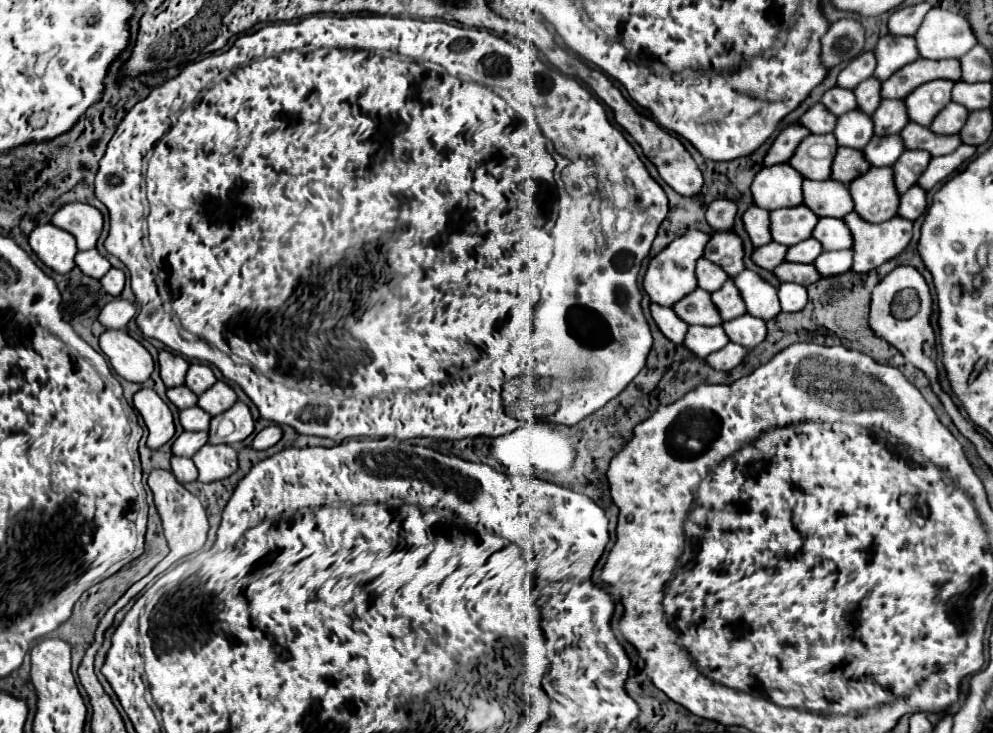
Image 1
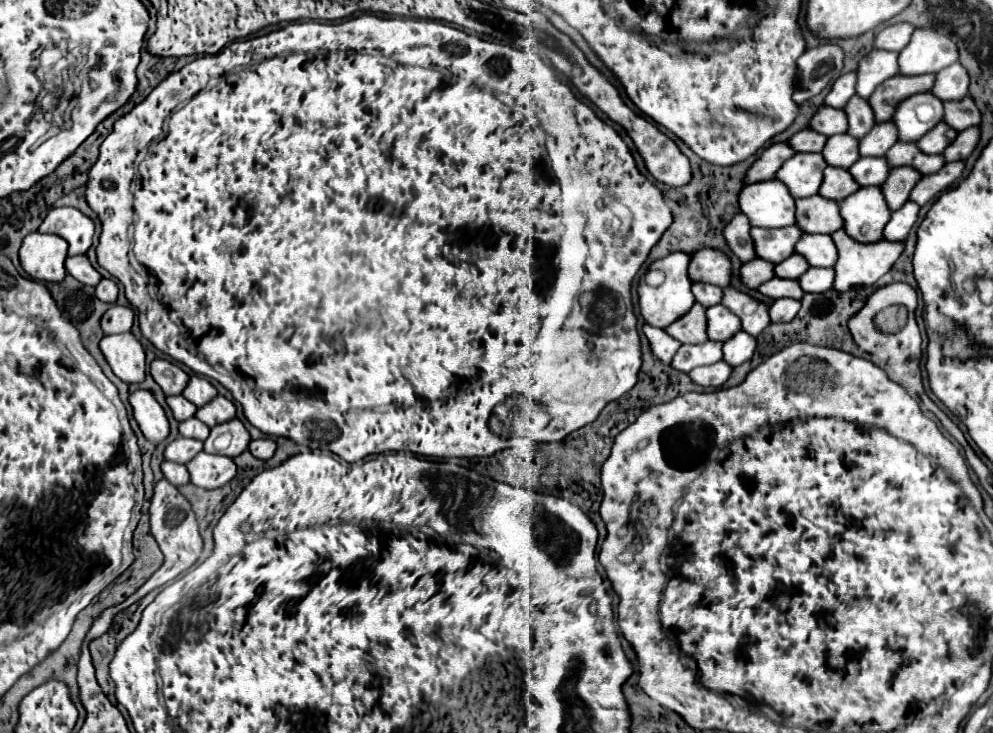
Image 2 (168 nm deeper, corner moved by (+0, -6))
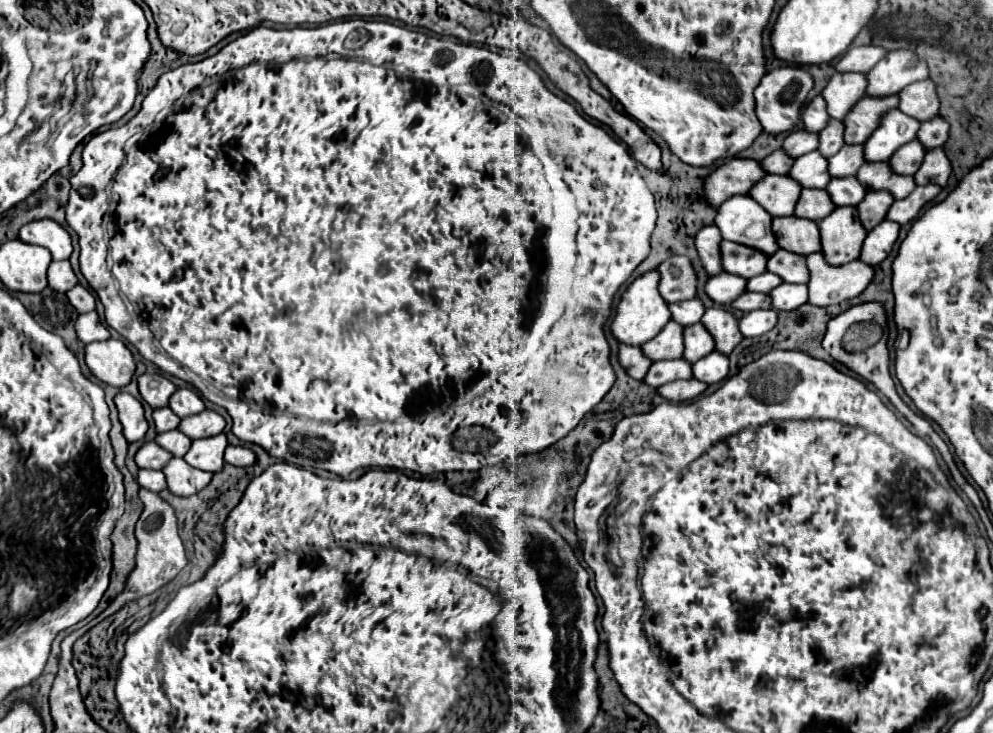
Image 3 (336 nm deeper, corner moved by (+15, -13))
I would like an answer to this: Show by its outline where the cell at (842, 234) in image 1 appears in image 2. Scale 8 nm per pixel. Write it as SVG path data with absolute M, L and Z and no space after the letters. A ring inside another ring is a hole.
M802 235L794 247L810 267L832 267L836 263L836 245L830 235Z

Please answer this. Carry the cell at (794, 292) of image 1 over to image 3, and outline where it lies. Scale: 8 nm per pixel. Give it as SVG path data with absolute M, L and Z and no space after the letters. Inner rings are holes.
M753 310L745 314L739 322L739 330L743 336L753 338L769 332L777 324L777 312L775 310Z

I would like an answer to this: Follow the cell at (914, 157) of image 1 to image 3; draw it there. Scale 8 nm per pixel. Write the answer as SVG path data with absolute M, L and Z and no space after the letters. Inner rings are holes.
M867 190L865 198L857 204L861 224L867 230L873 230L885 218L893 200L895 198L891 194L885 194L885 190Z

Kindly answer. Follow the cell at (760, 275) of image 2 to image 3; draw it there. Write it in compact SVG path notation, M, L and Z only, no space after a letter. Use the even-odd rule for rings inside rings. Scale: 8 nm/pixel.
M717 274L713 278L709 278L705 292L709 294L711 300L719 302L719 304L731 304L735 302L737 296L741 296L747 288L747 280L745 278L737 278L735 274Z

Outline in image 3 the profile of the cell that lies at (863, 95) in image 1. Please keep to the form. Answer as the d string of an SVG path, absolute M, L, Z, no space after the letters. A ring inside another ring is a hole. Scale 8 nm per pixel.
M831 118L829 124L825 126L825 130L819 132L819 148L817 148L817 150L819 150L825 158L831 158L831 156L837 154L839 148L845 144L843 134L845 134L845 124L843 124L843 122L837 122L835 118Z

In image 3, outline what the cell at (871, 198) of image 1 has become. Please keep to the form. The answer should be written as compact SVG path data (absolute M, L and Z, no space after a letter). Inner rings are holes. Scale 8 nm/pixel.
M855 206L835 208L819 222L819 230L823 246L821 250L829 264L841 266L859 258L867 230L861 226Z

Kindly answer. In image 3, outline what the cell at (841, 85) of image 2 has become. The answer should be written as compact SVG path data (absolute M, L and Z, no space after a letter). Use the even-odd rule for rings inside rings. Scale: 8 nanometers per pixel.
M819 94L819 96L815 96L815 98L805 106L805 110L803 110L805 130L809 130L809 132L821 132L821 130L827 126L829 114L825 112L825 102L823 102L823 100L825 100L825 98L821 98L821 94Z

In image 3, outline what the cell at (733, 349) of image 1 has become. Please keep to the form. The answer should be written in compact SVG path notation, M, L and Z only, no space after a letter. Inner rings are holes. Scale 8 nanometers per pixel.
M689 378L689 380L675 380L669 384L663 384L659 388L659 394L671 402L685 402L685 400L693 400L699 394L703 394L705 388L707 388L705 382L697 378Z

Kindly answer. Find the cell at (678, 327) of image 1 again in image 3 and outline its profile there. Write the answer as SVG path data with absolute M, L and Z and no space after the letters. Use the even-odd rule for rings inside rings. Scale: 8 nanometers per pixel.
M625 344L619 346L619 362L627 370L627 374L637 380L643 380L649 366L653 364L649 358L645 358L645 354L641 354L639 346L625 346Z

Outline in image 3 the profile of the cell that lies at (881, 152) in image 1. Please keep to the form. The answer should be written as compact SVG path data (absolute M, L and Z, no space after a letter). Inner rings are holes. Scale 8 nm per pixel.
M853 176L853 178L833 178L827 186L827 192L833 198L835 206L857 206L867 190L861 186L861 182L857 182L857 176Z

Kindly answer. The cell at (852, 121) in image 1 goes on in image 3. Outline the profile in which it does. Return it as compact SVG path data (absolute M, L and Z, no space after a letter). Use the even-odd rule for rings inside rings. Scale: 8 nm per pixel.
M809 152L797 158L789 176L795 178L803 188L825 188L831 180L827 170L827 158L821 158L821 154L817 152Z

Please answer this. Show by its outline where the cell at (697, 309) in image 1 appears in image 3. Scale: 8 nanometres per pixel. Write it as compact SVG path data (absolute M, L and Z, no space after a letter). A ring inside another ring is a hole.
M667 322L665 328L651 340L641 346L643 354L649 356L653 362L657 360L673 360L681 358L685 352L683 344L683 328L677 326L677 322Z

